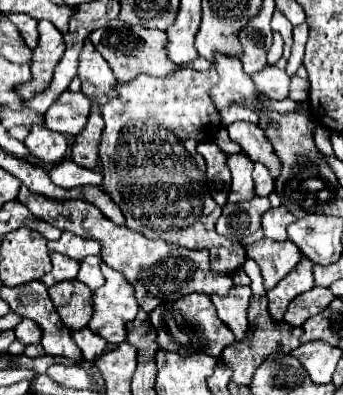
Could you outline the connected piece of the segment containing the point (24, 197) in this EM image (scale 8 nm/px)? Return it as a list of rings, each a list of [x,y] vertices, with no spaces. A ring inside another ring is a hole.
[[[20,186],[18,200],[28,206],[28,210],[42,218],[44,222],[60,226],[60,216],[66,216],[62,220],[64,230],[90,238],[100,242],[102,246],[102,260],[124,274],[124,278],[134,286],[136,300],[144,312],[152,312],[156,306],[160,306],[166,300],[178,300],[186,294],[198,292],[198,294],[228,294],[228,290],[234,286],[232,276],[228,274],[212,274],[210,260],[206,250],[188,250],[178,244],[166,244],[164,240],[150,240],[126,226],[118,226],[110,222],[94,204],[86,200],[68,200],[68,202],[56,202],[50,198],[44,198],[40,194],[32,194],[26,186]]]

